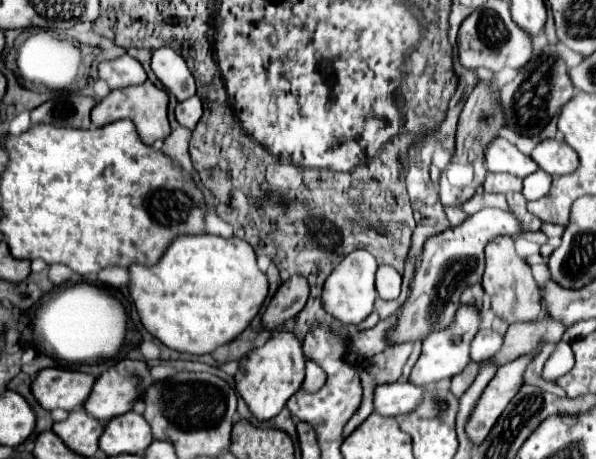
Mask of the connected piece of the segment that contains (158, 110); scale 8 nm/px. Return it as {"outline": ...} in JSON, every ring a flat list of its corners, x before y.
{"outline":[[144,81,142,85,126,87,126,89,114,89,110,91,96,107,92,109,92,123,96,127,104,127,106,123,114,123,118,119,130,119,136,125,136,131,142,139,142,143,152,145,158,139,166,139,170,135,170,123,168,123,168,93,164,89,158,89,152,81]]}

